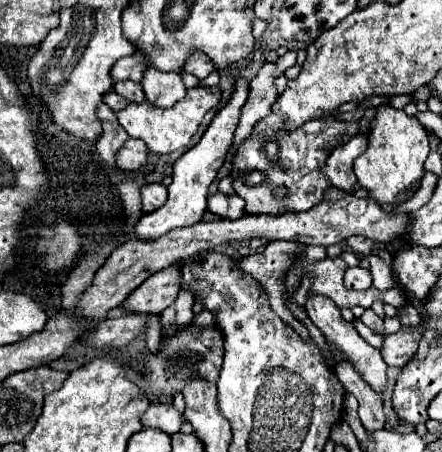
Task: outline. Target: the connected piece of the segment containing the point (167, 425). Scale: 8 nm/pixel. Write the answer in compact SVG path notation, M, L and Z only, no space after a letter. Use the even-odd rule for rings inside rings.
M172 403L150 405L148 411L142 415L144 427L156 427L156 429L162 429L162 431L166 431L170 435L180 431L182 421L184 421L182 413L178 413Z

